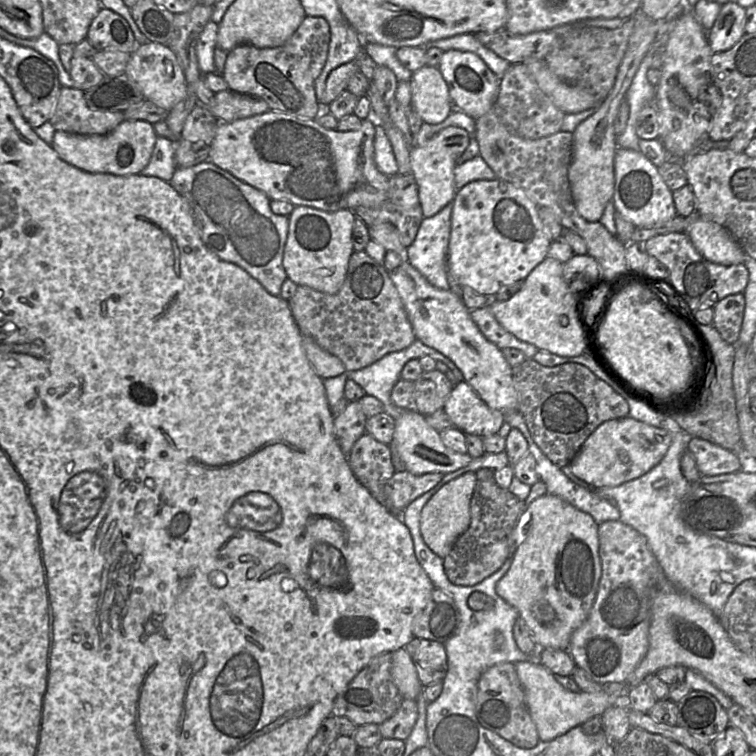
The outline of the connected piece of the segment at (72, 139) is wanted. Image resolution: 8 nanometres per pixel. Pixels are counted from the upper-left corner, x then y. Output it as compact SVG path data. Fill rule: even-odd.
M124 120L105 135L79 135L55 131L52 149L66 163L89 173L117 176L140 174L148 165L157 140L153 124L143 120Z

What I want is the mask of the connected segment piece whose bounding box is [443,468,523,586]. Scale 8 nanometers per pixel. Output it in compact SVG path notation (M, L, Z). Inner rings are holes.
M480 468L475 474L476 484L470 501L469 527L443 558L448 579L460 586L476 585L501 568L508 557L510 535L523 508L523 502L516 495L498 486L494 470Z

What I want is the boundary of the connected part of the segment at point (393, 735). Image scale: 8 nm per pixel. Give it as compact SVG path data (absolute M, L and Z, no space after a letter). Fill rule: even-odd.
M403 699L397 712L379 725L381 735L385 739L405 741L411 734L418 719L416 700Z

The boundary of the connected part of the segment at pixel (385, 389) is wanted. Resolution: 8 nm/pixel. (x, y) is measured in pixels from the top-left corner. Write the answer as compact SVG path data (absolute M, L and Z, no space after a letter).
M415 339L409 347L386 354L367 367L344 373L348 373L348 379L356 382L365 391L366 395L380 400L383 404L383 411L396 420L405 409L392 403L391 391L400 379L404 365L411 359L420 359L426 355L447 365L458 382L465 381L463 373L452 360L435 349L424 345L418 339Z

